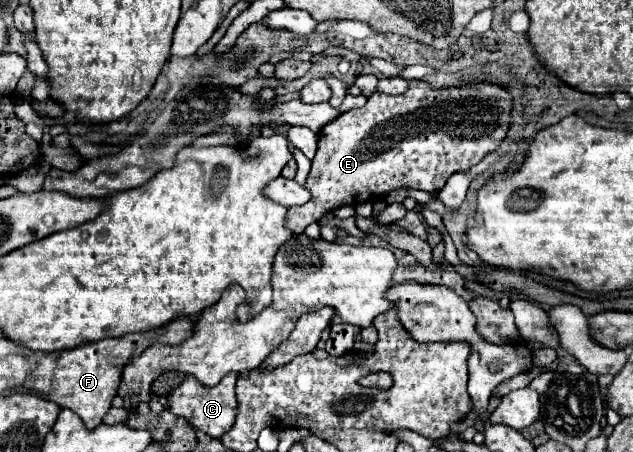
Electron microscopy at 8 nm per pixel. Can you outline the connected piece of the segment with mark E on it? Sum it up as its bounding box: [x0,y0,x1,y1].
[286,80,512,234]

